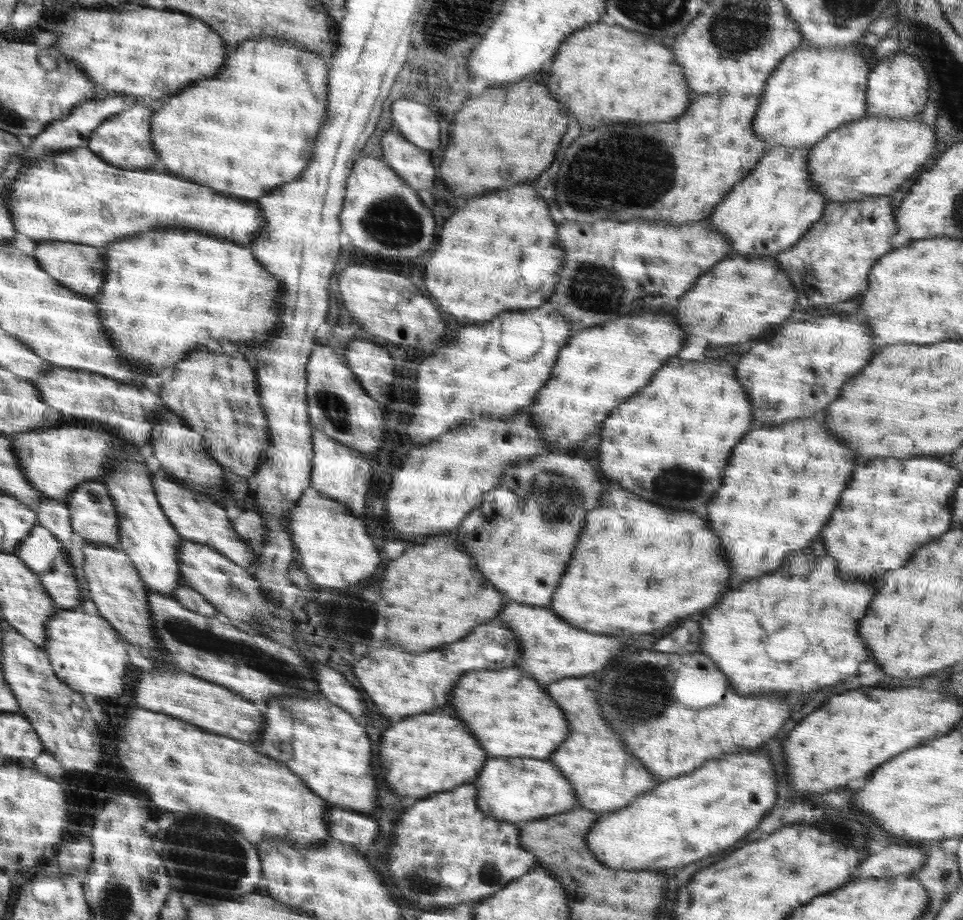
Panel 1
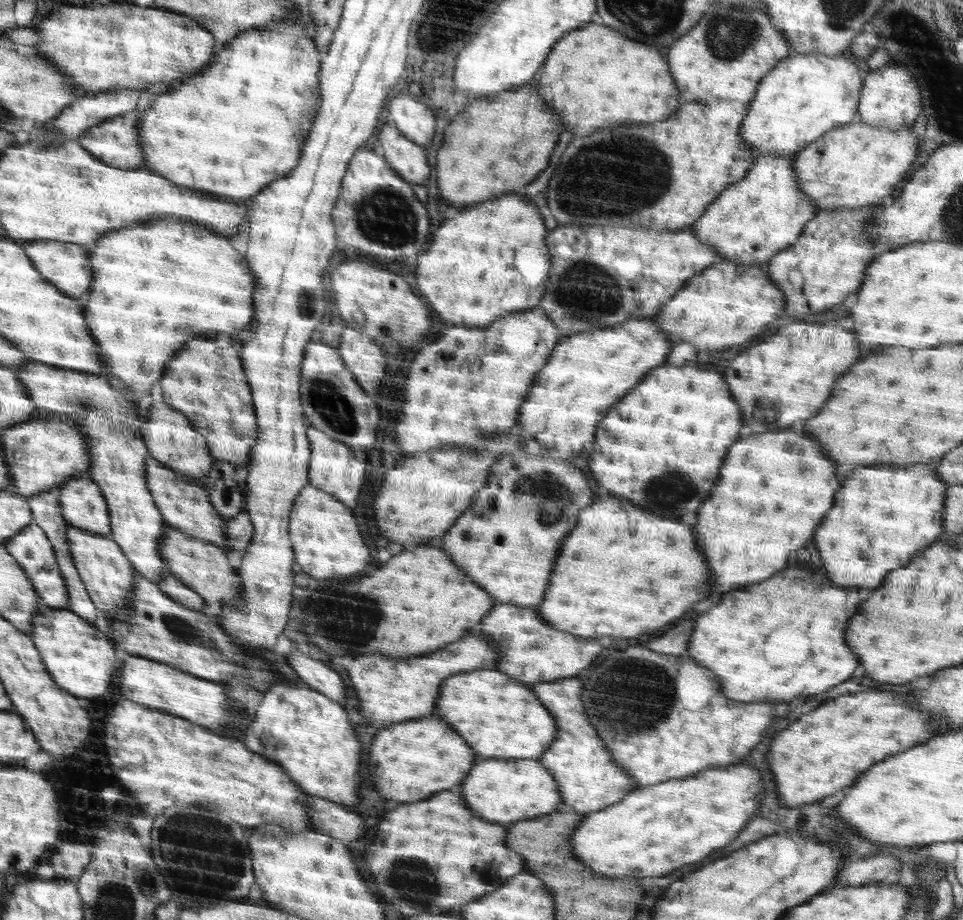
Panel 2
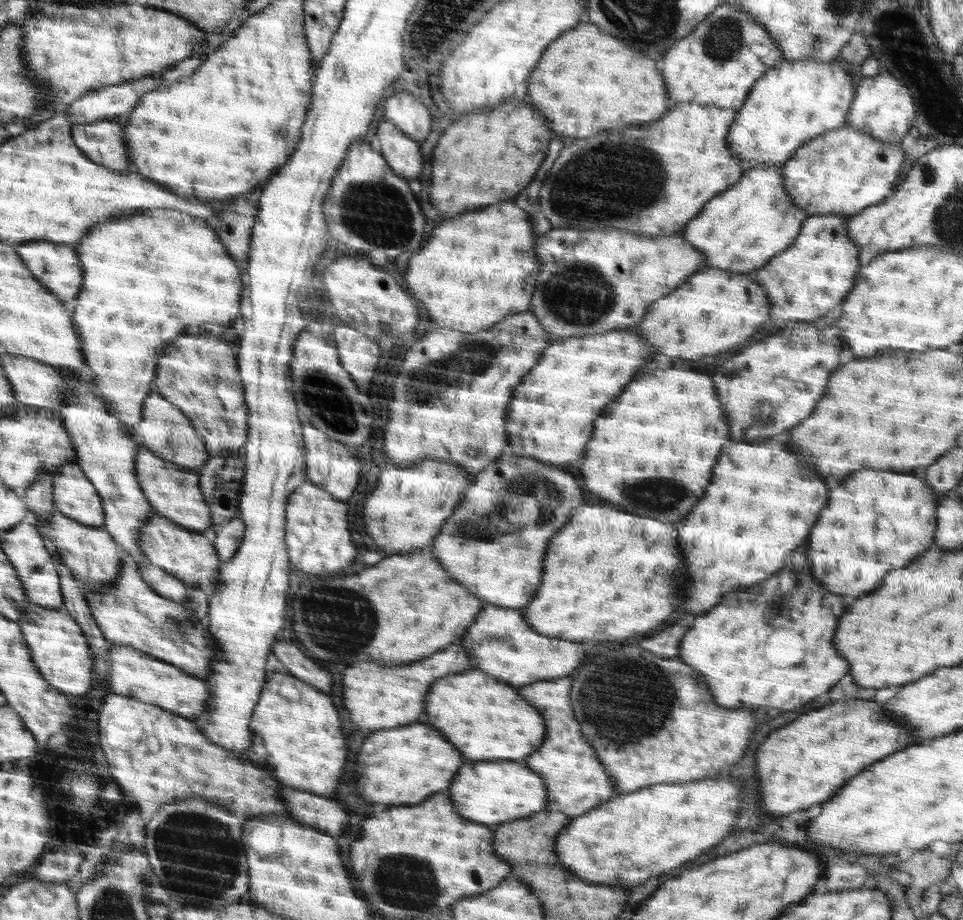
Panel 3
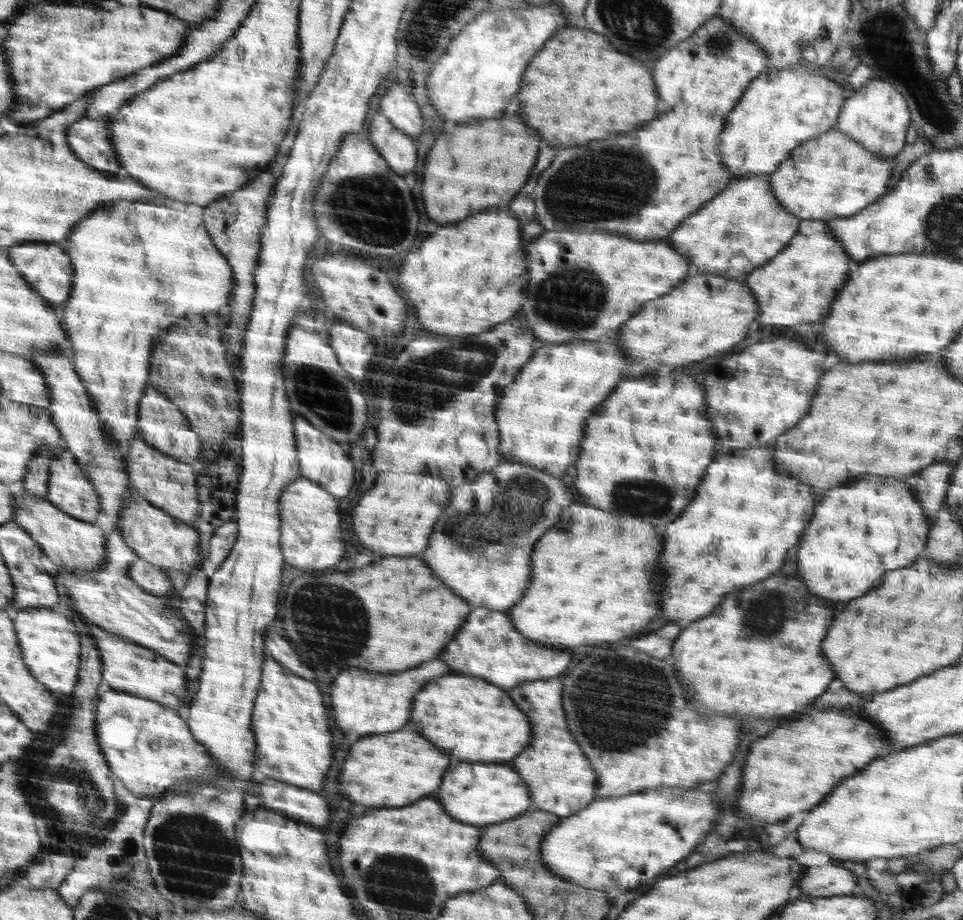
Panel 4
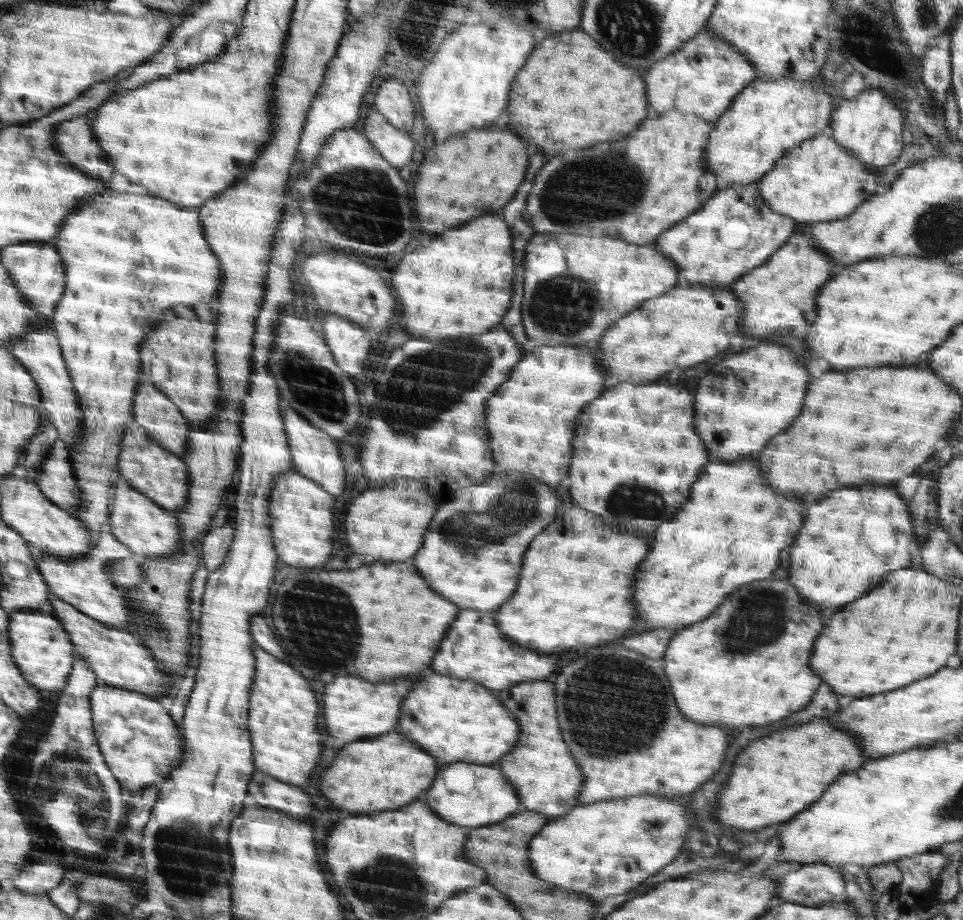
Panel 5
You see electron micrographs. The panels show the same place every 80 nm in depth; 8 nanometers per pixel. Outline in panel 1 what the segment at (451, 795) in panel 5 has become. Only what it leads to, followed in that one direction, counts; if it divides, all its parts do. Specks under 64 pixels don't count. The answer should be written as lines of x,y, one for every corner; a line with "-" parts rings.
528,757
490,758
478,778
472,780
477,787
478,808
488,816
506,822
521,824
577,808
575,788
569,779
549,759

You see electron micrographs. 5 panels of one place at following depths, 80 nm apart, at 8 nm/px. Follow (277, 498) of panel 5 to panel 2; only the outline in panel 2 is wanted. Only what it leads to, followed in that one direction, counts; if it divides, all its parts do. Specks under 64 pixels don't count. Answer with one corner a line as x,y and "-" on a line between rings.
305,486
293,503
289,514
289,534
296,553
298,571
302,576
316,578
320,582
342,578
356,578
372,566
368,546
358,534
352,509
315,486

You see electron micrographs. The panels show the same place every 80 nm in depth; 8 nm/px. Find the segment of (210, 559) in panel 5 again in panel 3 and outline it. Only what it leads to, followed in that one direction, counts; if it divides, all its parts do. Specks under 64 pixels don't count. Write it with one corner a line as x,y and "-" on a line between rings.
238,516
219,526
212,537
218,558
222,563
229,563
240,548
245,536
245,522

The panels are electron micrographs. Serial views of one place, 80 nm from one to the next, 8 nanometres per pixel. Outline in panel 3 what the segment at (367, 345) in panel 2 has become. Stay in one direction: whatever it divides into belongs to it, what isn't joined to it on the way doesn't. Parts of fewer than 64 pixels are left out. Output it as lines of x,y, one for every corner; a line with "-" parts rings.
346,323
335,325
332,342
340,353
342,367
350,370
354,382
362,388
374,378
374,368
380,358
380,348
372,340
372,336
360,334
355,328

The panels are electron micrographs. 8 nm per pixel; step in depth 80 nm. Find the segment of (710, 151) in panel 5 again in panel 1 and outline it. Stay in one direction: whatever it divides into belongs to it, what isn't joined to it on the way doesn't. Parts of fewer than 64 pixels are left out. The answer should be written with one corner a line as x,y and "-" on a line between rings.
854,45
842,49
834,46
796,49
765,82
753,118
753,132
769,148
805,148
824,140
833,130
866,116
867,78
871,70
870,62
856,52

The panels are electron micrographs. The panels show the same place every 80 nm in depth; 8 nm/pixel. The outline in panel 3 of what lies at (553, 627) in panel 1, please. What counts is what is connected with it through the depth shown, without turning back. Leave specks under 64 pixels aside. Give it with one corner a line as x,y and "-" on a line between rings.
490,603
481,608
477,620
461,638
461,644
467,648
471,660
470,669
487,672
501,682
516,687
570,676
584,658
584,648
580,644
538,634
525,621
525,614
522,614
521,609
502,608

